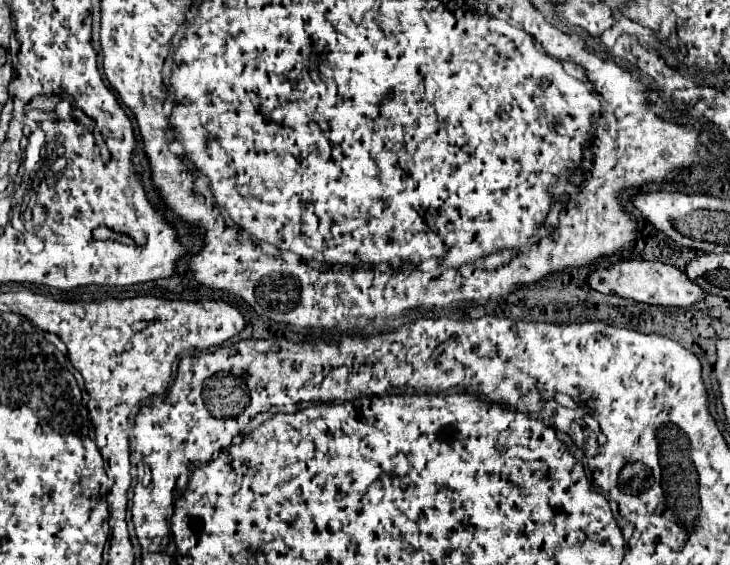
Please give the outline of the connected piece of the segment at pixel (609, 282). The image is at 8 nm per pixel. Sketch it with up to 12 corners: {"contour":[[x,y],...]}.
{"contour":[[659,260],[599,266],[601,294],[657,306],[691,306],[705,292]]}

